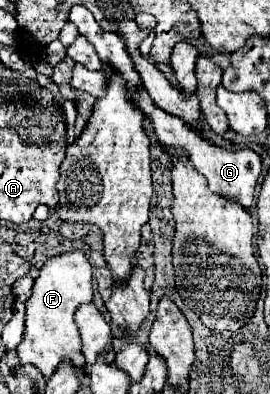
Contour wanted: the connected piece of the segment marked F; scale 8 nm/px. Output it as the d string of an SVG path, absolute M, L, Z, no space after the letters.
M82 249L54 255L40 267L38 279L34 281L32 295L26 301L26 329L24 339L18 345L20 361L36 365L44 377L50 377L58 363L68 357L76 367L86 365L80 351L80 333L74 323L74 311L78 305L92 301L92 267Z

